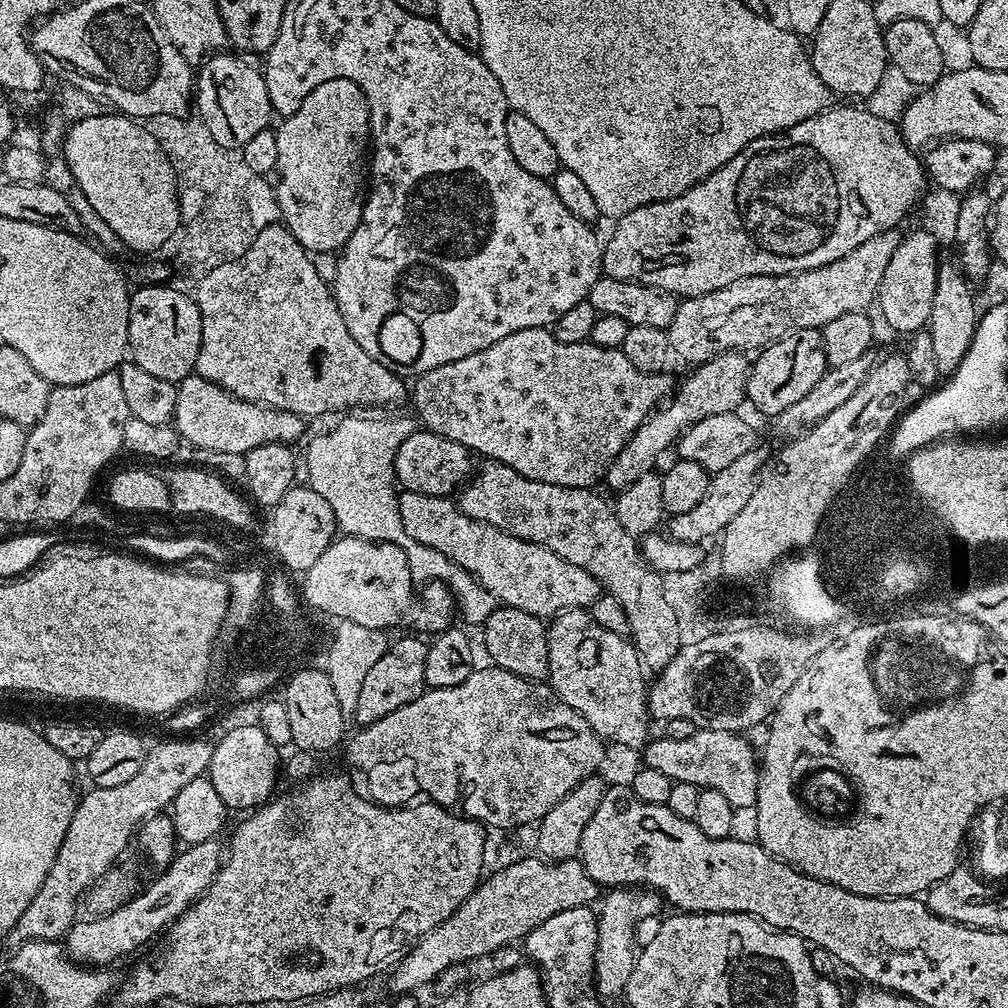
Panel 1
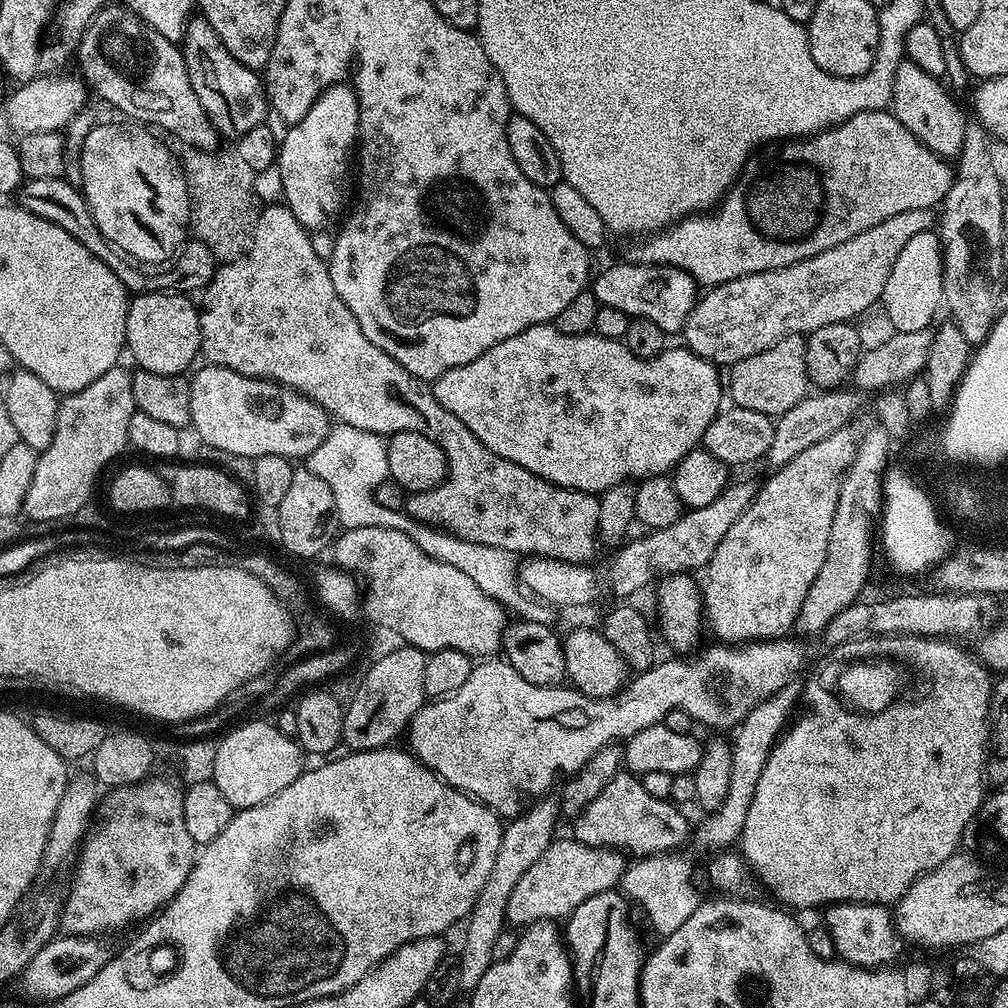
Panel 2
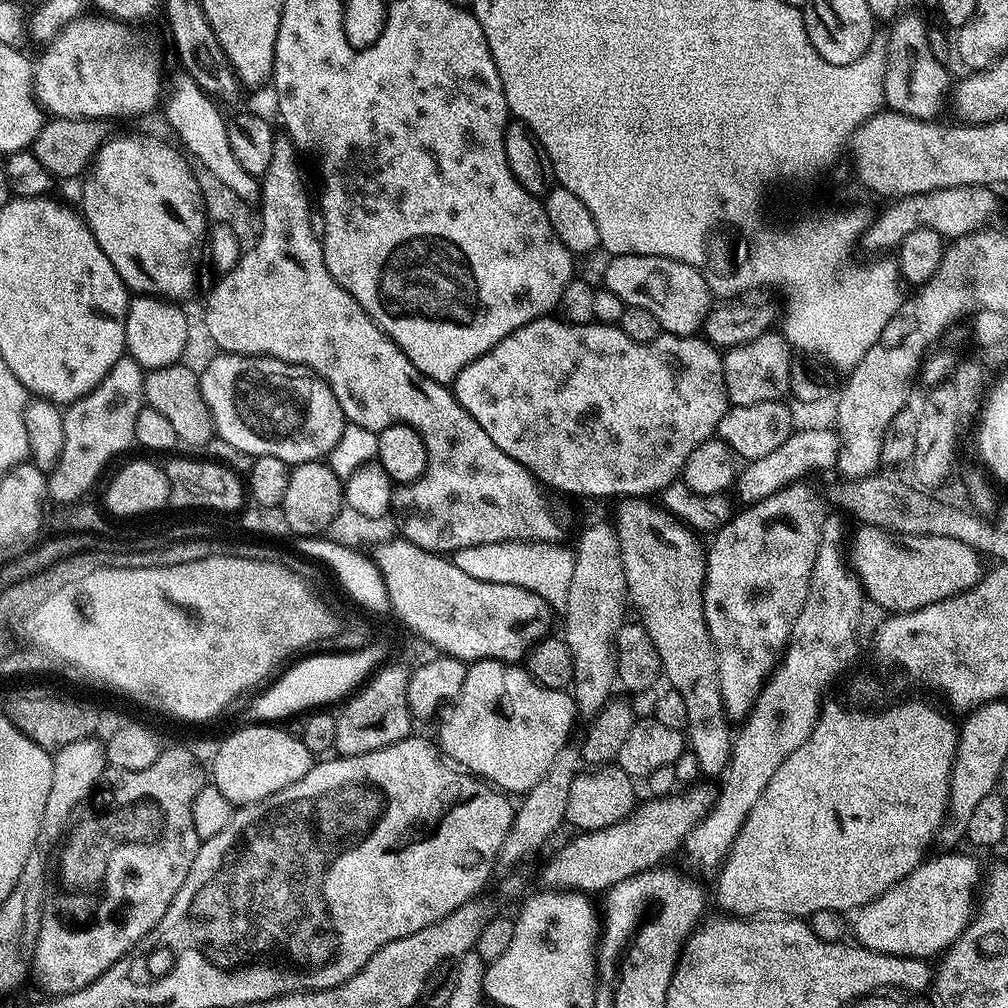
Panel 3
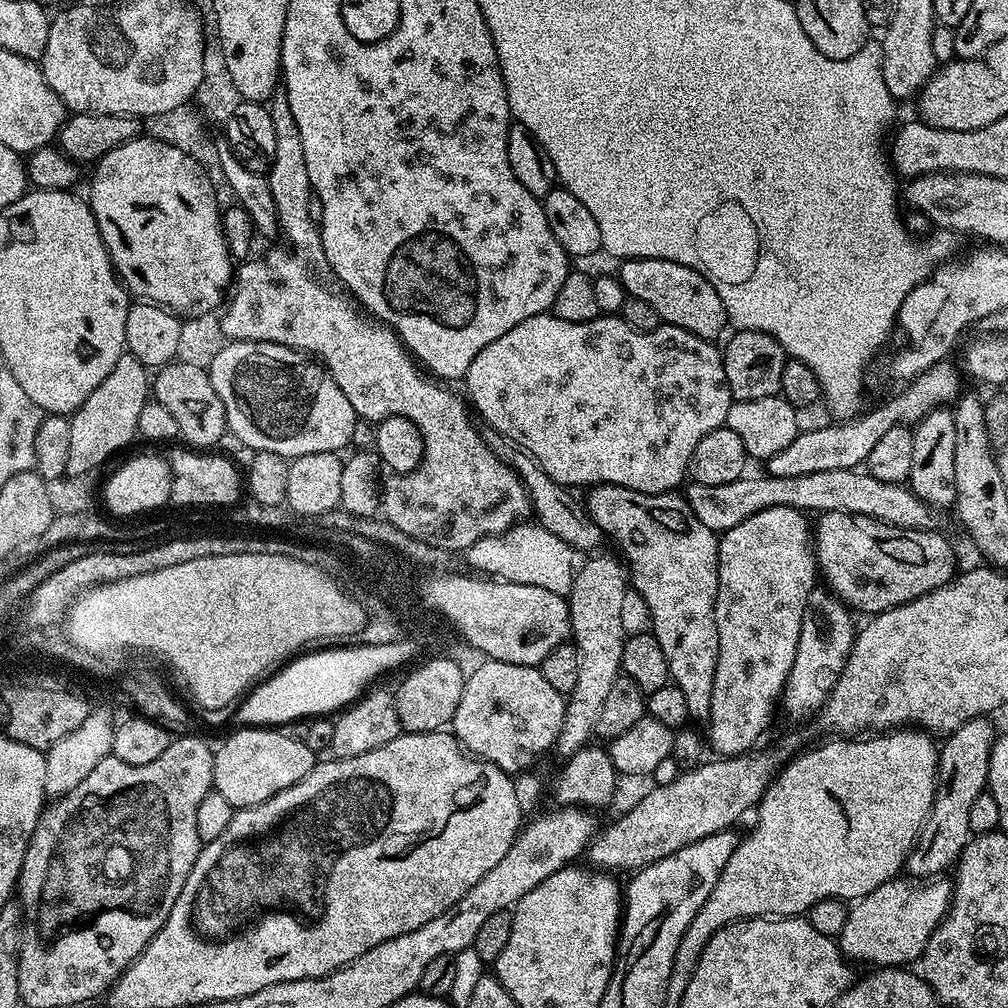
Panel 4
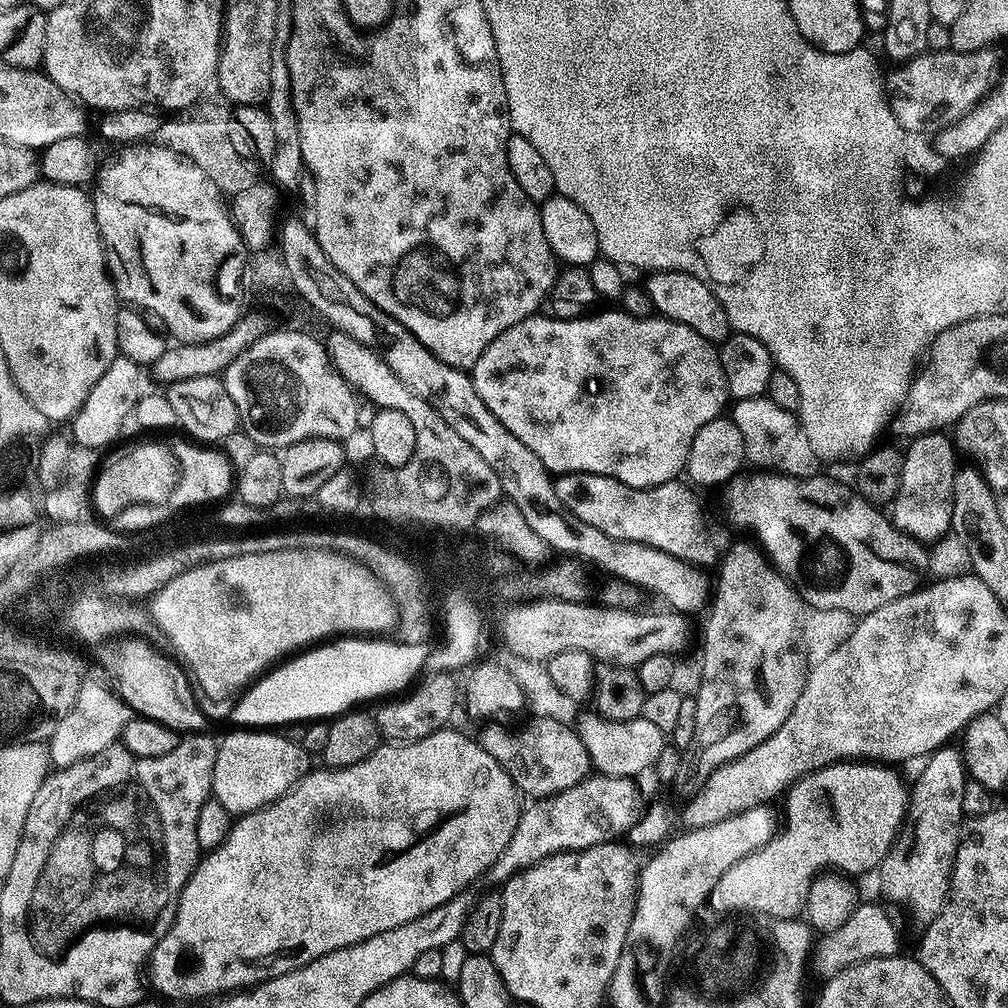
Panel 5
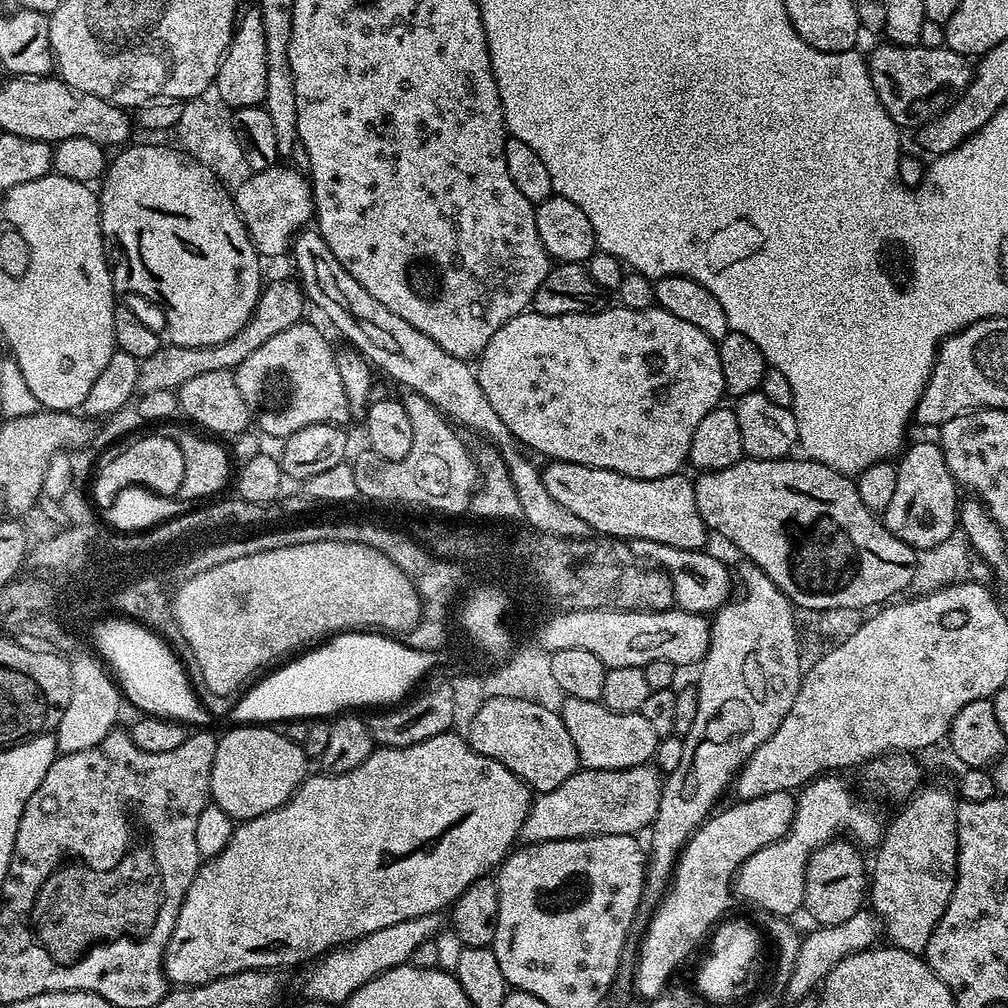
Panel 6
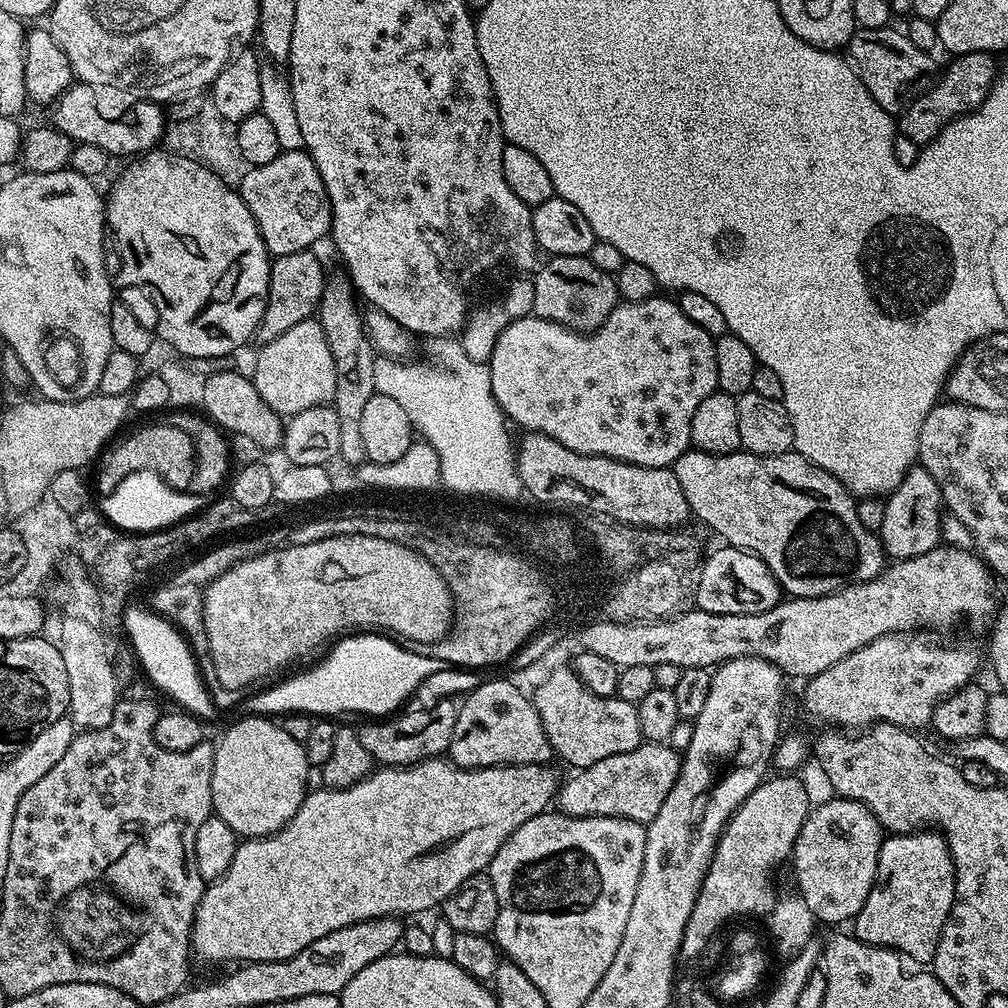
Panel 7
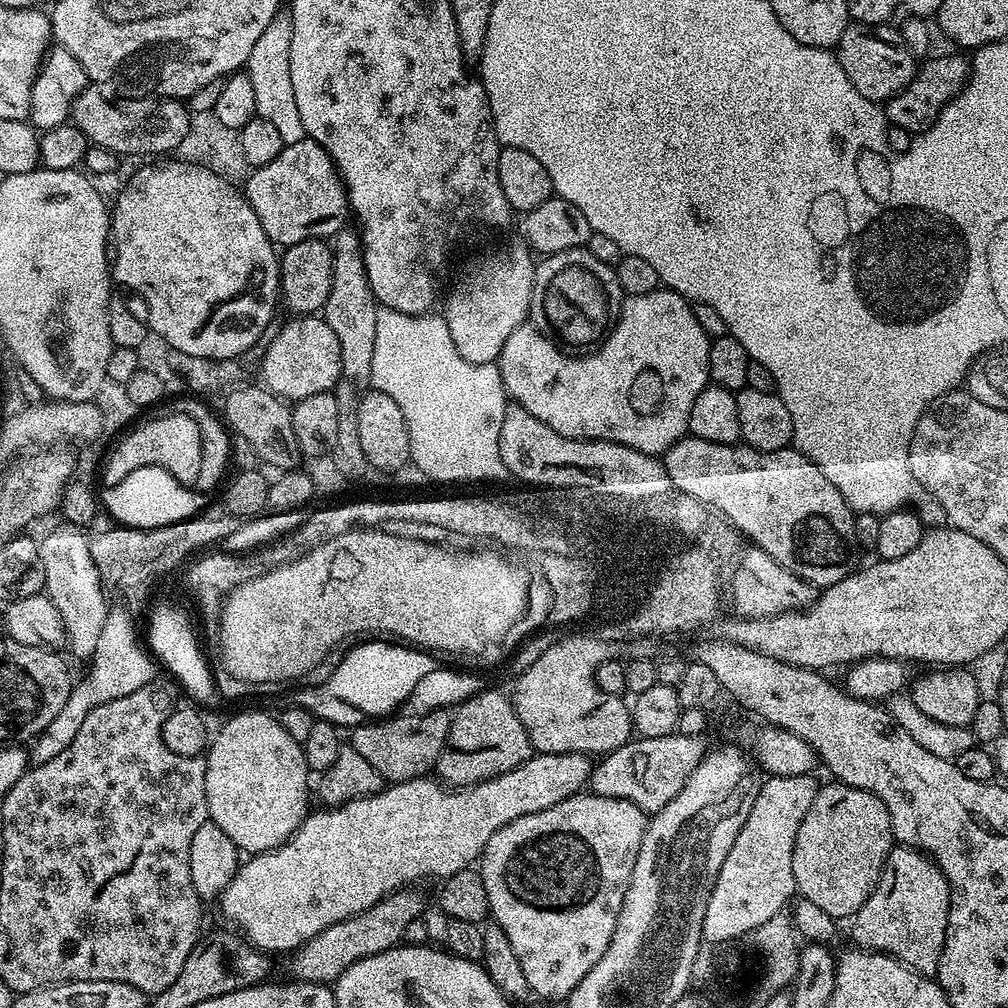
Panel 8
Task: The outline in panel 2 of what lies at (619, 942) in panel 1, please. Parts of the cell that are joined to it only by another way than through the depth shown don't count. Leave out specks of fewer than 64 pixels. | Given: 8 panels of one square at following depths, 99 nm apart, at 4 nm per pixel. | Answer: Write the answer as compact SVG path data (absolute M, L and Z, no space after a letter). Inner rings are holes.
M682 853L639 857L625 869L620 883L625 897L642 908L651 926L660 932L661 937L678 930L702 903L702 895L700 896L694 882L694 864Z

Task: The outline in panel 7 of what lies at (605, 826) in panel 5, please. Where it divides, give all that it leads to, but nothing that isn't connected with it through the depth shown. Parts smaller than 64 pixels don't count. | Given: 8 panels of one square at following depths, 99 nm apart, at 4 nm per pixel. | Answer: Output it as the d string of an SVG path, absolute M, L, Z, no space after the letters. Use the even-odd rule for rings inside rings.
M641 742L637 748L626 754L610 754L610 758L602 758L602 762L594 762L594 766L579 769L569 780L561 783L555 798L559 811L566 816L621 816L627 820L637 820L647 825L662 810L662 802L666 802L666 794L674 786L680 773L681 753L667 743L653 744Z

